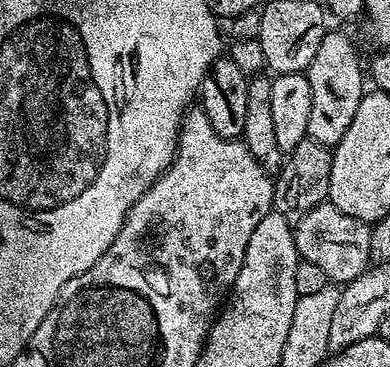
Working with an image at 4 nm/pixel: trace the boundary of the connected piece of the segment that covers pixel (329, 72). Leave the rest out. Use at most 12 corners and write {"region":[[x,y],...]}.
{"region":[[327,31],[305,74],[307,135],[334,149],[361,98],[354,42]]}

